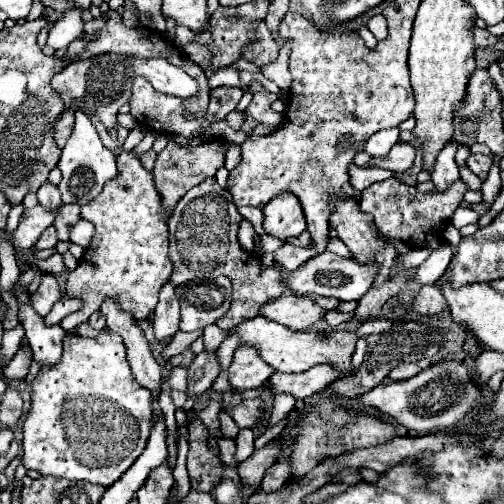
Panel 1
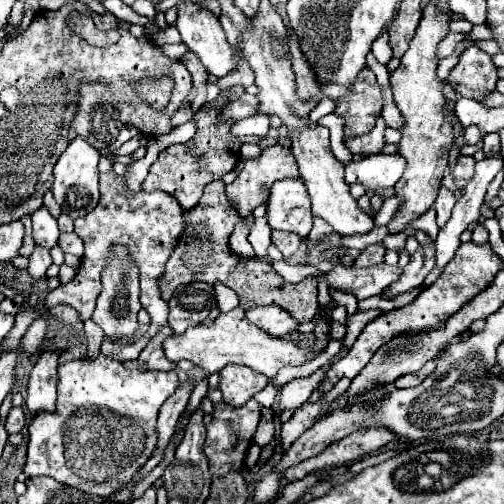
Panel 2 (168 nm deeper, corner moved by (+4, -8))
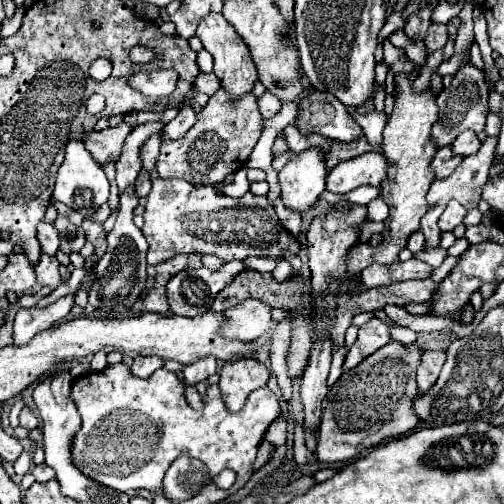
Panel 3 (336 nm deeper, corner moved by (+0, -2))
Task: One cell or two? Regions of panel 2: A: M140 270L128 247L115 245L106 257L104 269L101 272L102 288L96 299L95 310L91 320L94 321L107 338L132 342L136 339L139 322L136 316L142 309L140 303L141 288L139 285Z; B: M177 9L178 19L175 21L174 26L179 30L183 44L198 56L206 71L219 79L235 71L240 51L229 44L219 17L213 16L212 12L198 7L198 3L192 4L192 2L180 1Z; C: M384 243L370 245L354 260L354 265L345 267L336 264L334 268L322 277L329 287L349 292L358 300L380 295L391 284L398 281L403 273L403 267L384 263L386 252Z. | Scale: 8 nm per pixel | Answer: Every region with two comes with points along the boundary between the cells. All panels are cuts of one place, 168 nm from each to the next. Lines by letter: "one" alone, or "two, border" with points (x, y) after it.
A: one
B: one
C: two, border (383, 263), (380, 262), (362, 267), (352, 265)

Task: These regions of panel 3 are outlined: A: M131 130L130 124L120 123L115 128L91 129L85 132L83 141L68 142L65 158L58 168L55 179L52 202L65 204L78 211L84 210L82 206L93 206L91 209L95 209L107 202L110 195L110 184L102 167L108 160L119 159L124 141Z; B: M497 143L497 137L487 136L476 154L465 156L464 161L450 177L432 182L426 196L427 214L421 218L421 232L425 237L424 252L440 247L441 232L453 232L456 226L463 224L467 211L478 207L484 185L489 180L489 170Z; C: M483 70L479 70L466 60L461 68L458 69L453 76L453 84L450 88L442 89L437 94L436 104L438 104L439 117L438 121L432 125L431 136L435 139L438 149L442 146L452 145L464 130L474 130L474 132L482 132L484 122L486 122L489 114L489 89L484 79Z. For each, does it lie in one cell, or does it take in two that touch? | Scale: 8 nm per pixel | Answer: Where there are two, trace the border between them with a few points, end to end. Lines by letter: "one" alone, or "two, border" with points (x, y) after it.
A: two, border (83, 141), (83, 145), (102, 165)
B: two, border (467, 210), (455, 198), (449, 201), (437, 219), (437, 226), (441, 231)
C: one

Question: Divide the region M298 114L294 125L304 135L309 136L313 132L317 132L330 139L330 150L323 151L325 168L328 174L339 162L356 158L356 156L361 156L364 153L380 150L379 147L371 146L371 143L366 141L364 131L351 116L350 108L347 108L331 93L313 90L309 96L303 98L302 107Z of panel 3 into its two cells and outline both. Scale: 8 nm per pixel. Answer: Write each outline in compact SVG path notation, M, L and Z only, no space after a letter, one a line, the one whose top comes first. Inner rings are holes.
M313 90L303 98L298 114L294 125L304 135L317 132L340 142L352 142L364 137L364 131L351 116L350 108L331 93Z
M365 137L352 142L340 142L330 139L330 150L323 151L326 171L329 174L339 162L356 158L356 156L361 156L364 153L379 150L379 147L371 146L371 143L368 143Z

